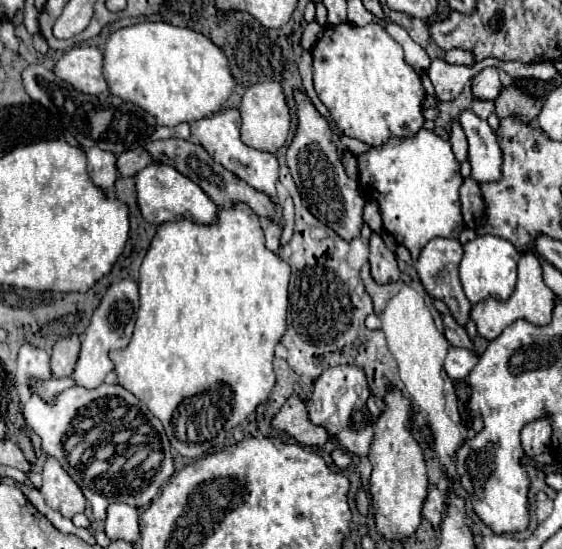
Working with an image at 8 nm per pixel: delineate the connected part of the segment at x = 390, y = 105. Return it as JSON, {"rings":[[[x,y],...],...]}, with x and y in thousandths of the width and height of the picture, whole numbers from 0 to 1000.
{"rings":[[[614,42],[607,53],[578,53],[557,89],[557,151],[568,180],[582,195],[603,239],[660,268],[678,268],[692,253],[706,250],[738,250],[756,224],[756,162],[749,155],[749,140],[731,118],[721,115],[717,86],[671,42],[660,42],[653,49]]]}

